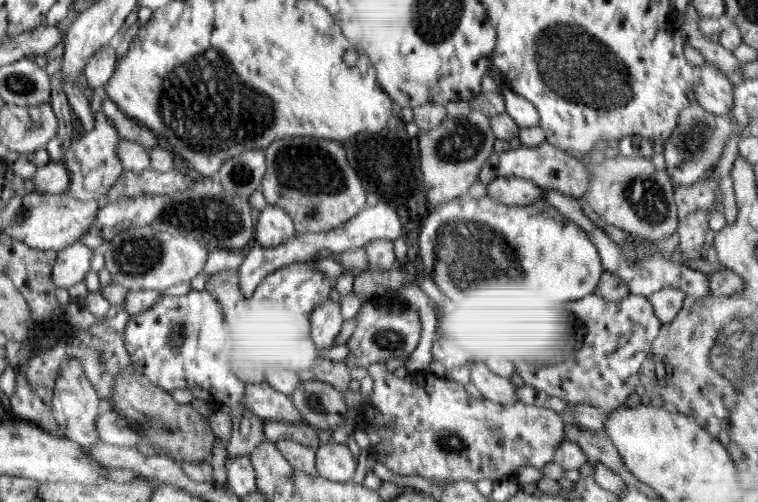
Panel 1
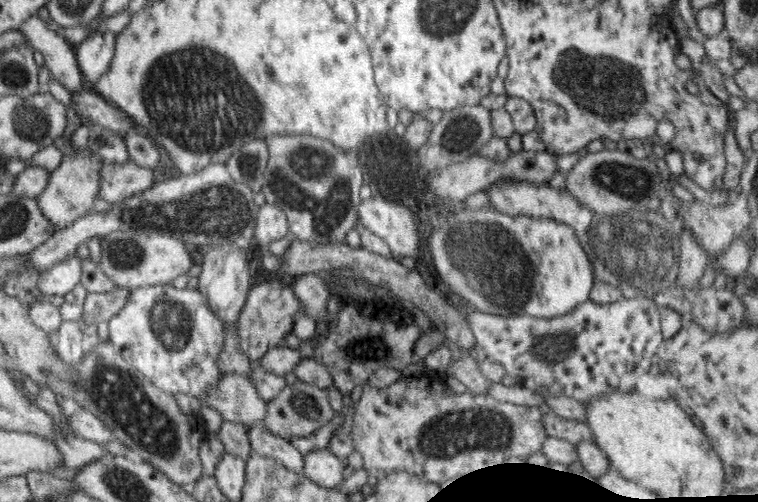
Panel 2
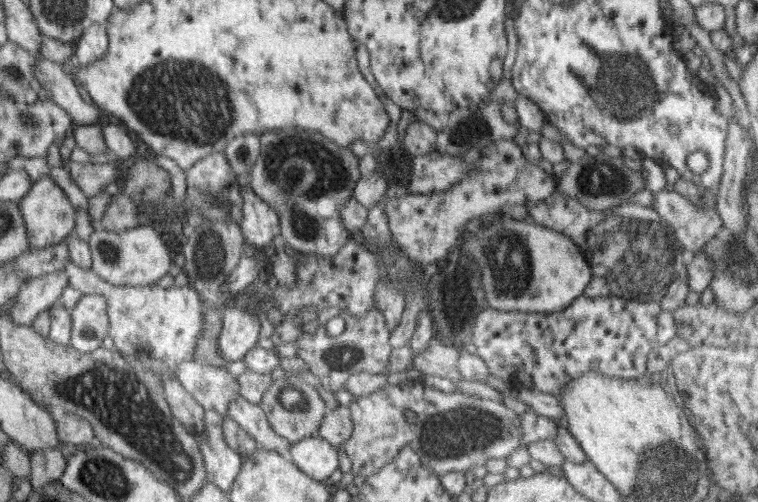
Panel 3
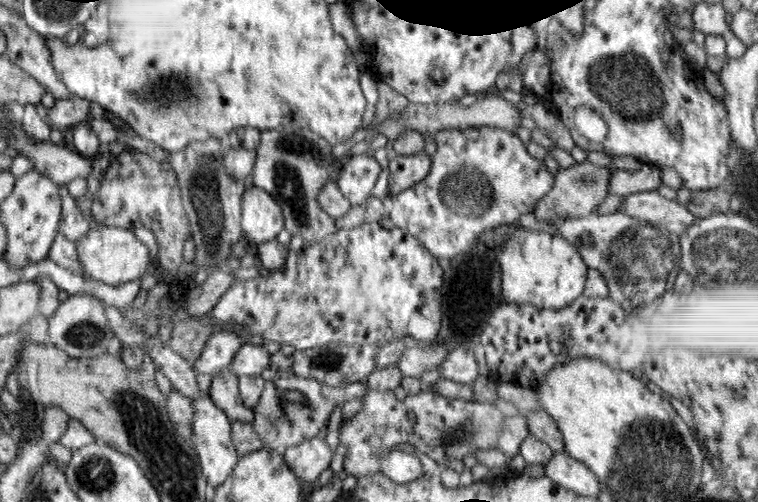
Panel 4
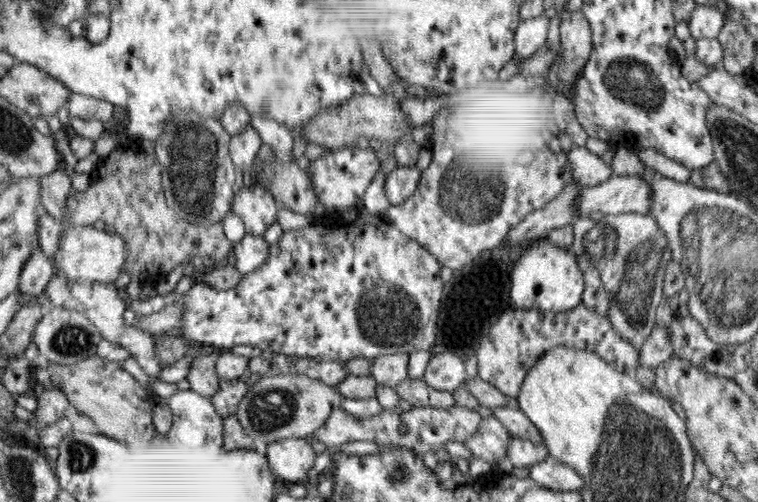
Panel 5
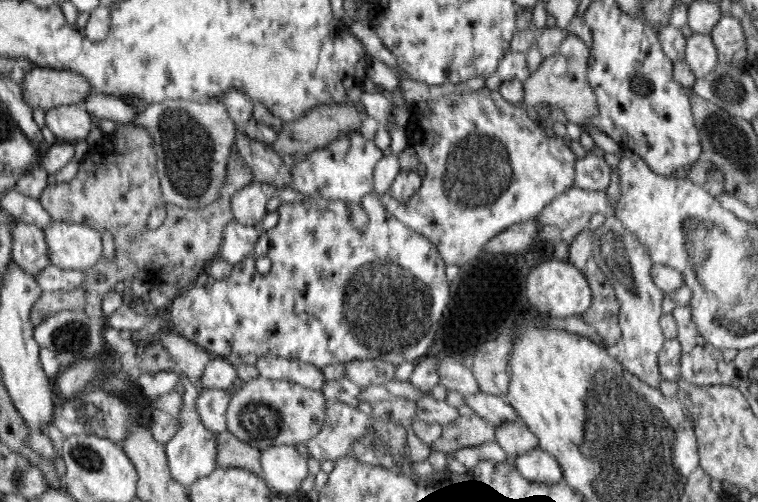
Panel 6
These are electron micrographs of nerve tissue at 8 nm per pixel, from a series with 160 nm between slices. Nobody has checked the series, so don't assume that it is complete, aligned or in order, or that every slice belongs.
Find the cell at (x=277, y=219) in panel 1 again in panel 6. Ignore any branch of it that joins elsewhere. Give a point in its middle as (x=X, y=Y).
(x=249, y=205)

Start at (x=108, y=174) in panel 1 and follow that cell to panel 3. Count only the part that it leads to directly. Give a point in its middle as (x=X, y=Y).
(x=50, y=217)

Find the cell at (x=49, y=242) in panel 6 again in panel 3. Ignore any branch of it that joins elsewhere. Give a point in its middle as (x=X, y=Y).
(x=136, y=258)

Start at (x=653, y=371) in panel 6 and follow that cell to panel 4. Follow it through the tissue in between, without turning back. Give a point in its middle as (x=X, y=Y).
(x=640, y=258)

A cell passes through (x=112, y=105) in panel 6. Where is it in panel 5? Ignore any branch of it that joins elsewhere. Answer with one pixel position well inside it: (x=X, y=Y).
(x=80, y=107)

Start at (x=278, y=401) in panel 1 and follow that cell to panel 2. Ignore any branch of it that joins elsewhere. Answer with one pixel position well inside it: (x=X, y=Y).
(x=236, y=398)

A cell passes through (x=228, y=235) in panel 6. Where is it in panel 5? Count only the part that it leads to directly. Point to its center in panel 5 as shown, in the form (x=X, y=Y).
(x=252, y=254)

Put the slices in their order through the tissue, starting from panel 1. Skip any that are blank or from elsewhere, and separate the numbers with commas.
1, 2, 3, 4, 5, 6

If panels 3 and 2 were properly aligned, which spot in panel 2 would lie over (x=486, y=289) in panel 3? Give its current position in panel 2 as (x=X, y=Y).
(x=490, y=294)

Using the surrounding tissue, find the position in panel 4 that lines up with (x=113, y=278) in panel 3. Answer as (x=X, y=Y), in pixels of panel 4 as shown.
(x=113, y=276)

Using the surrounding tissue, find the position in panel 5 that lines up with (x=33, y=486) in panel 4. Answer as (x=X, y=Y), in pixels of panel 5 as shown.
(x=22, y=475)

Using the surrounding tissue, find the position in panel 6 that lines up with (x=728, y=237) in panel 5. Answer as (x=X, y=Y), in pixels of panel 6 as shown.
(x=728, y=246)

